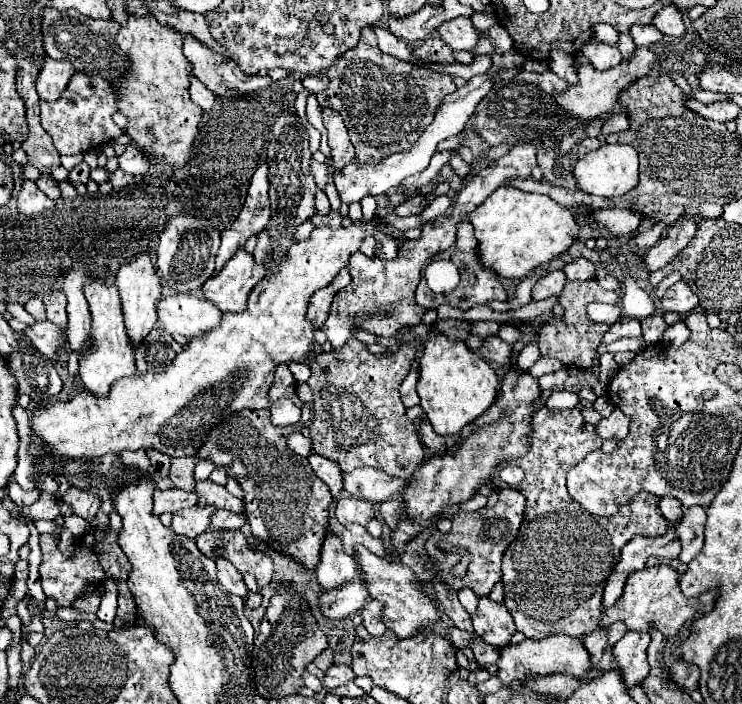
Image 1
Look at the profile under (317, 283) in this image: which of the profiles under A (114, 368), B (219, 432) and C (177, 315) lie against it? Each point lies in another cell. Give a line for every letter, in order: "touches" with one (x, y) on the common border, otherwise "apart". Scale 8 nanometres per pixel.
A: touches (109, 387)
B: touches (222, 420)
C: touches (208, 330)

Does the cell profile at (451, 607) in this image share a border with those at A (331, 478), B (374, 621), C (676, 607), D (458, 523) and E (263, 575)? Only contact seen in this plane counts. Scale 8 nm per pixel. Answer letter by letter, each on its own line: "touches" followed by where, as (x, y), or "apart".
A: apart
B: apart
C: apart
D: touches (446, 585)
E: apart

